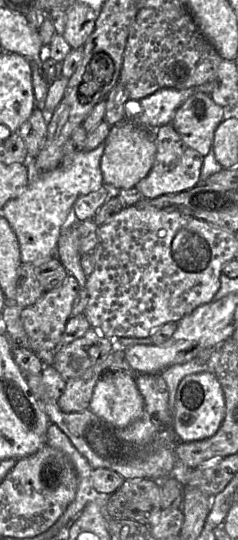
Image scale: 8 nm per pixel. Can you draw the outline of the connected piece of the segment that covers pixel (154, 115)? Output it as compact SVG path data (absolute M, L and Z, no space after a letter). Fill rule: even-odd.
M207 82L186 89L162 88L153 94L126 104L127 120L135 121L149 129L157 129L164 124L172 124L176 110L192 95L202 92L210 95L213 83ZM139 102L141 111L135 107Z

